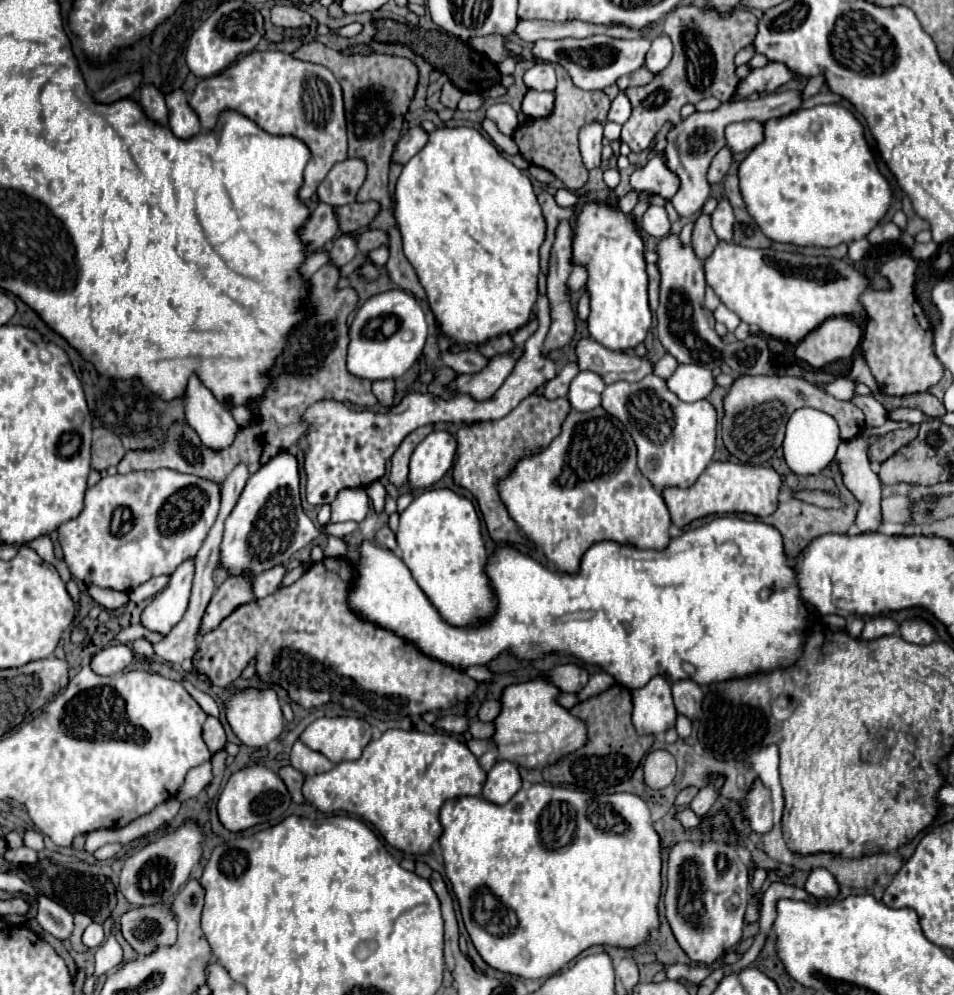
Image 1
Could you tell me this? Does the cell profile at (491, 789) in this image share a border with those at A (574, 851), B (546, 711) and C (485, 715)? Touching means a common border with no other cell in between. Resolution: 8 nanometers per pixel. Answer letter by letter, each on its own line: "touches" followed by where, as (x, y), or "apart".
A: touches (498, 803)
B: touches (510, 761)
C: apart

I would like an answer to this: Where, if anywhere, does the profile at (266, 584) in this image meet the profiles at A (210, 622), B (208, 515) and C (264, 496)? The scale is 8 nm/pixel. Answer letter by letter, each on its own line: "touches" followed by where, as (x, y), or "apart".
A: touches (253, 588)
B: apart
C: touches (270, 567)

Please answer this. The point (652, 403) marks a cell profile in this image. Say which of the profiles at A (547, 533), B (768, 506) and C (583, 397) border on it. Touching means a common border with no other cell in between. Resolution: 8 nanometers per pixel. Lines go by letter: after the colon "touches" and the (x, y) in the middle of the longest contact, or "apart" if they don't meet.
A: touches (635, 445)
B: touches (693, 484)
C: touches (601, 395)

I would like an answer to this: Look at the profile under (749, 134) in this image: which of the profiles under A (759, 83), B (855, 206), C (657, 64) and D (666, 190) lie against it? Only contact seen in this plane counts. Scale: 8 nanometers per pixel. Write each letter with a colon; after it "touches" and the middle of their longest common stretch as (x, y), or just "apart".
A: apart
B: touches (758, 143)
C: apart
D: apart

